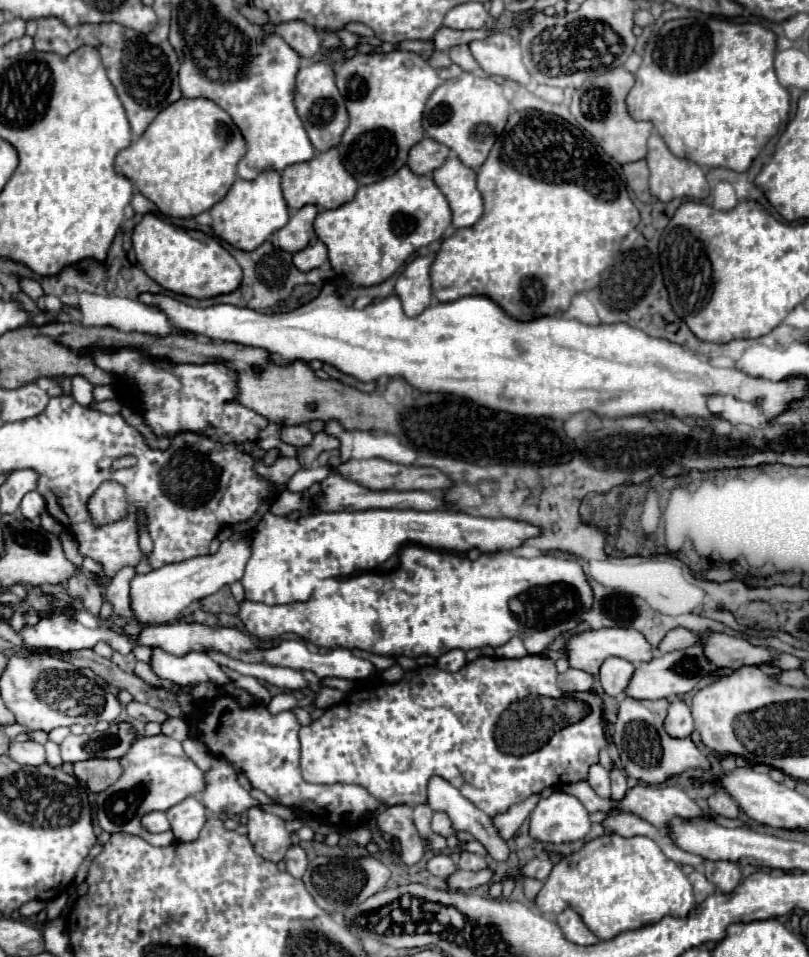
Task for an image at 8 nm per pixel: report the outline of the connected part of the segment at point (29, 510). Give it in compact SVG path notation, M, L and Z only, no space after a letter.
M32 490L32 492L28 492L28 494L22 498L20 510L22 510L24 518L36 518L36 516L40 516L40 514L46 510L44 498L42 498L38 492Z

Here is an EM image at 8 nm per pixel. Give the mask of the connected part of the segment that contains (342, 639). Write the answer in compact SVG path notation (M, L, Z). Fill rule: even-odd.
M412 544L412 546L406 546L406 548L400 550L400 560L402 560L404 568L398 568L398 570L392 570L392 572L362 572L362 574L354 574L354 576L348 576L348 578L320 580L308 602L292 602L292 604L282 604L282 606L268 606L268 604L260 604L260 602L244 600L240 604L240 618L242 618L244 626L246 626L246 630L250 634L254 634L256 638L260 638L260 640L272 640L272 638L278 638L280 634L292 630L294 634L302 636L304 640L314 642L316 646L324 646L324 648L338 648L340 646L340 648L348 648L348 650L360 648L360 650L368 650L372 654L382 654L382 656L408 656L408 658L432 656L432 658L438 658L442 652L448 652L448 650L454 650L454 648L460 648L464 652L472 650L472 648L484 648L484 646L498 648L498 646L506 644L514 636L524 640L530 654L540 654L558 634L568 632L568 630L576 630L578 628L578 616L584 610L590 610L590 606L592 606L592 590L590 590L590 586L586 582L582 566L578 562L574 562L574 560L564 560L564 558L556 558L556 556L550 556L550 554L542 554L542 556L536 556L536 558L520 558L520 556L510 554L510 552L490 552L490 554L480 554L478 560L470 562L470 558L460 556L460 554L438 552L438 550L432 550L432 548ZM516 596L518 596L518 614L514 614L510 610L510 600L516 598Z

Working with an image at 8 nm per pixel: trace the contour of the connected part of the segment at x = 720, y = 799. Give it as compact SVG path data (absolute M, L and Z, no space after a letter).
M724 790L714 792L714 794L708 798L708 806L710 806L710 810L712 810L714 814L726 816L726 818L736 818L738 812L740 812L738 804L736 804L736 802L730 798L730 794L724 792Z

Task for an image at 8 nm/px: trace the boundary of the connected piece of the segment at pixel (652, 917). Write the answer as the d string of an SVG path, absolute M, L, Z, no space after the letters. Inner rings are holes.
M610 834L586 842L578 852L556 862L536 896L536 908L542 914L560 914L572 908L600 940L608 940L624 930L658 922L664 916L684 918L694 908L694 894L688 876L664 856L654 840Z

